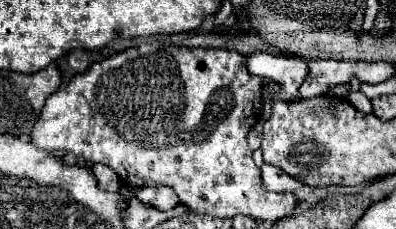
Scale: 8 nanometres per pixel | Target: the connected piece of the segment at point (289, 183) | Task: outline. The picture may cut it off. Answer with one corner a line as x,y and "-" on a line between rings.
270,164
262,166
262,182
264,182
264,188
274,190
274,192
296,192
298,188
304,186
302,182
288,176
284,170

